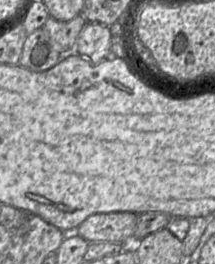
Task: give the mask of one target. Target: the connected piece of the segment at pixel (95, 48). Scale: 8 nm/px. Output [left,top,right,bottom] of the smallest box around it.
[73,23,111,63]

